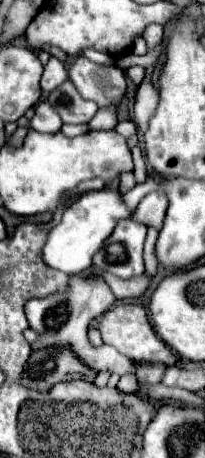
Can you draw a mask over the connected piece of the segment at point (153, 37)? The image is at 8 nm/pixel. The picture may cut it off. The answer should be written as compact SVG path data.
M149 24L149 28L145 28L145 32L143 32L143 38L145 38L149 50L151 50L155 44L161 42L161 36L163 36L163 26L157 26L157 24Z

